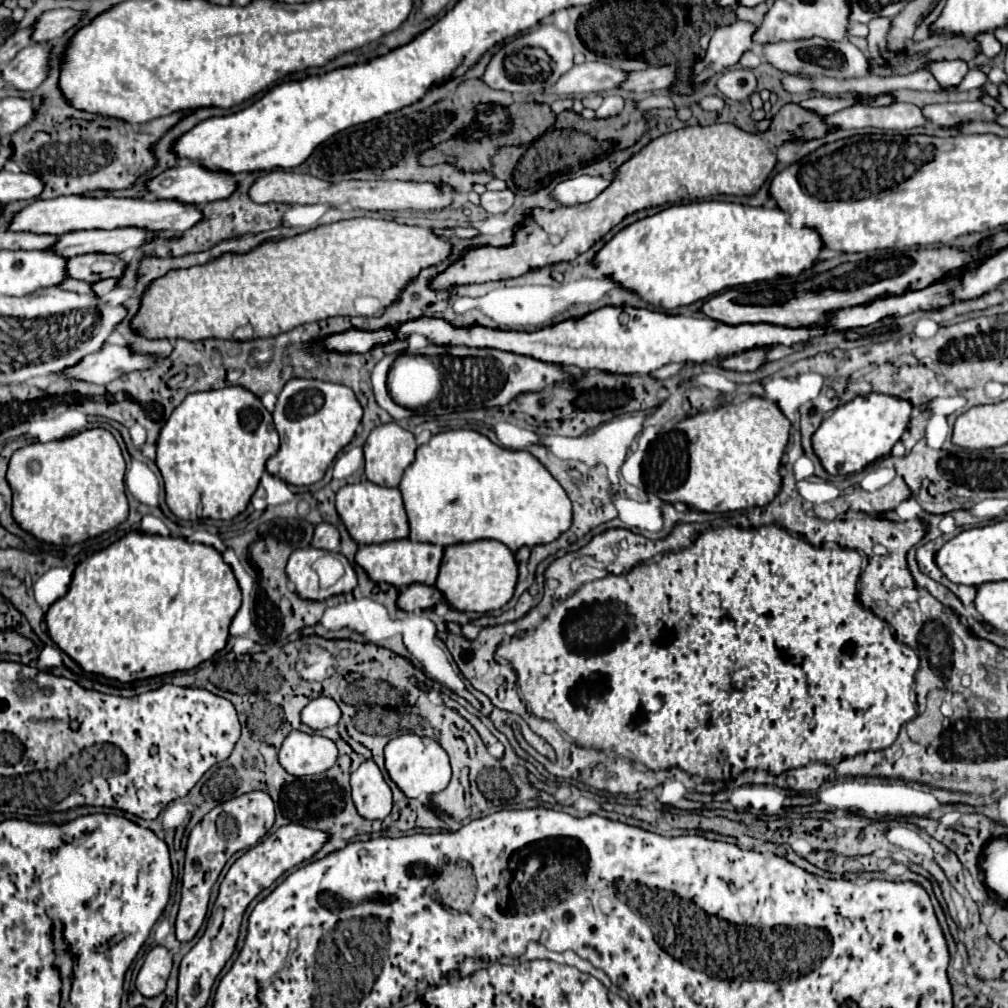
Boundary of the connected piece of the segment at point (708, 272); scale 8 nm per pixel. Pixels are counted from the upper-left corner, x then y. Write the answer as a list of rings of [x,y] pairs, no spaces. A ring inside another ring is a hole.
[[[710,200],[670,206],[654,216],[626,226],[596,254],[594,262],[602,274],[612,276],[616,282],[636,292],[648,304],[672,310],[678,306],[694,304],[698,300],[706,300],[728,288],[774,280],[778,276],[796,278],[804,270],[812,270],[818,264],[818,254],[822,252],[822,248],[822,238],[816,230],[808,226],[792,226],[788,214],[784,214],[780,208],[752,208]]]

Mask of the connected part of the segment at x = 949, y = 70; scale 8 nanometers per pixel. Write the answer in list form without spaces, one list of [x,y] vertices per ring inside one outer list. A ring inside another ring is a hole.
[[[952,60],[952,62],[932,62],[928,66],[928,70],[934,74],[940,88],[948,92],[964,80],[964,76],[968,72],[968,66],[962,60]]]

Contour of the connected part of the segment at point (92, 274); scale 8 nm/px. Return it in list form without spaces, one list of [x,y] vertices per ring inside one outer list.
[[[80,254],[68,260],[68,276],[98,282],[104,278],[120,278],[126,270],[126,262],[122,262],[116,254]]]

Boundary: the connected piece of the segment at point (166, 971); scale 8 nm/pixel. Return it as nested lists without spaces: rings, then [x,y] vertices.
[[[156,946],[148,952],[138,978],[136,978],[136,990],[146,996],[154,998],[166,988],[166,980],[172,970],[172,956],[164,946]]]

